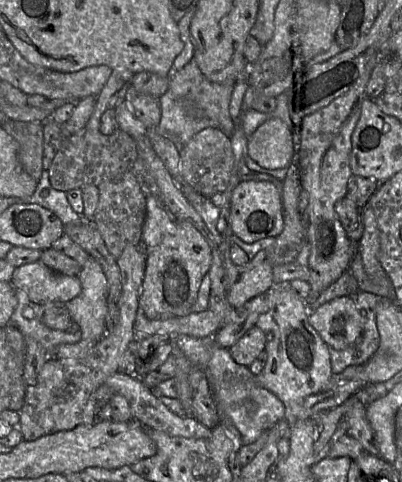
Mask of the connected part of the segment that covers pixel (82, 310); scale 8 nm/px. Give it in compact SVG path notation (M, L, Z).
M89 257L82 267L79 275L82 291L80 295L65 304L74 323L79 326L81 339L75 344L64 344L56 348L53 357L58 359L76 359L86 358L94 347L106 335L105 317L108 312L108 284L106 276L101 265L93 258Z

